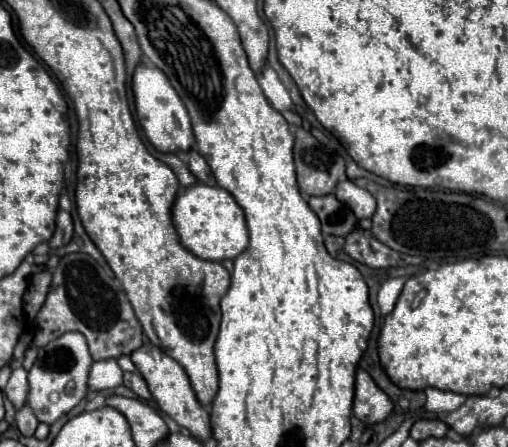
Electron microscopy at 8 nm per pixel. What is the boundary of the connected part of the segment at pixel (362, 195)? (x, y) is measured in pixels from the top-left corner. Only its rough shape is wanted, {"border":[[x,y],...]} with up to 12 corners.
{"border":[[352,180],[336,186],[336,198],[358,220],[372,218],[376,200]]}

